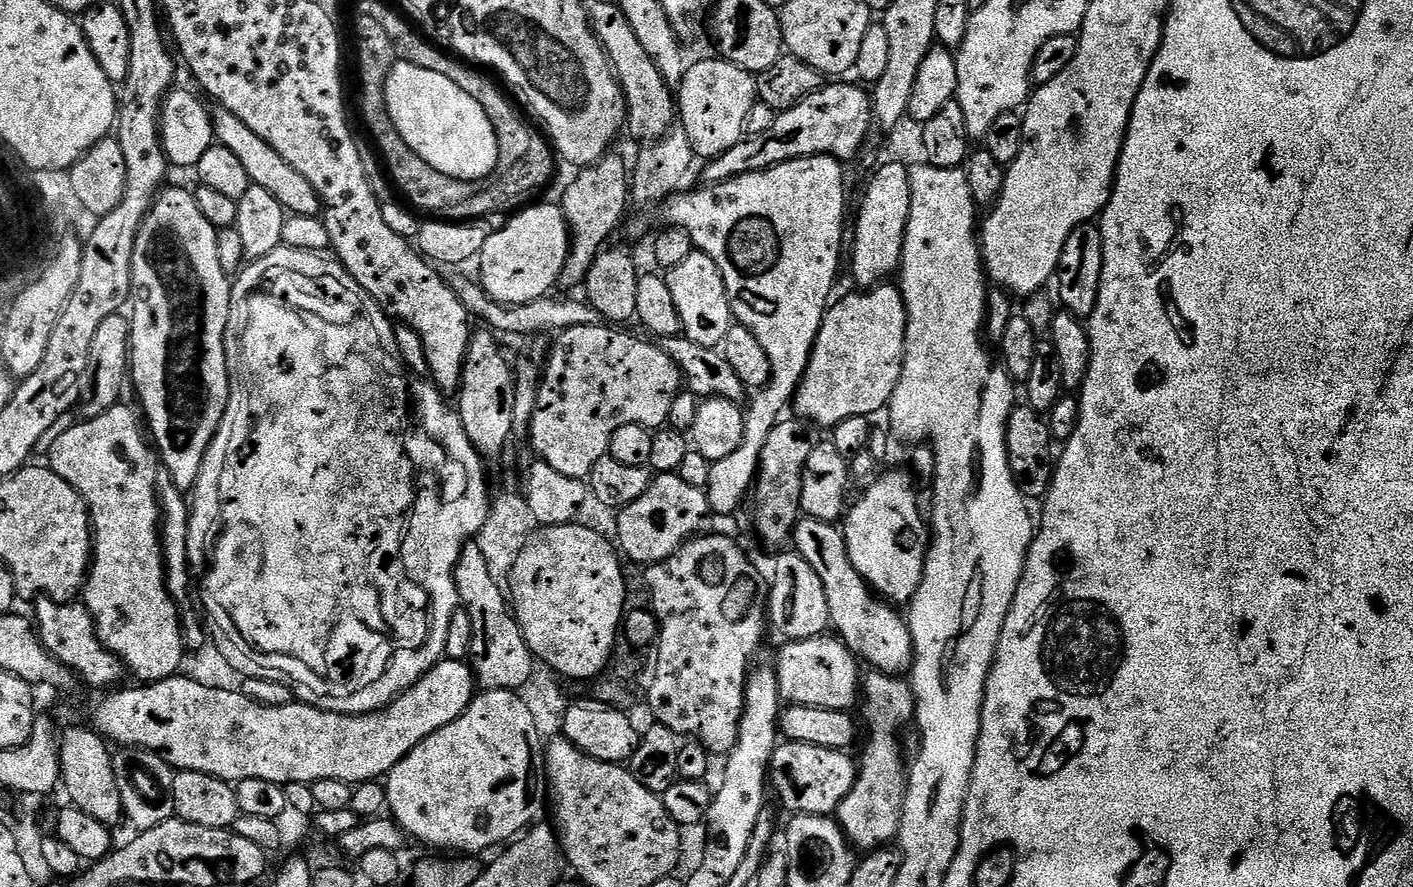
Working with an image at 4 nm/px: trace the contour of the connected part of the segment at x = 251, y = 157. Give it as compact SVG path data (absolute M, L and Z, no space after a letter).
M217 107L212 112L212 127L215 143L221 148L230 150L230 154L235 154L238 162L242 162L249 185L266 190L283 206L285 213L294 216L321 215L320 196L314 190L314 186L310 186L309 180L302 178L302 174L298 174L298 170L294 170L294 166L290 166L290 162L286 162L286 158L282 158L282 154L278 154L274 146L258 138L258 134L254 134L254 130L250 130L246 122L242 122L242 118L238 118L230 110Z

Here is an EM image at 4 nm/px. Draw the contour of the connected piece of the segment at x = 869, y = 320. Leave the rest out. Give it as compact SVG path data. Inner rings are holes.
M895 283L852 290L849 296L838 300L824 314L794 397L795 415L825 430L846 419L875 417L875 412L883 413L887 409L902 374L906 346L908 311Z

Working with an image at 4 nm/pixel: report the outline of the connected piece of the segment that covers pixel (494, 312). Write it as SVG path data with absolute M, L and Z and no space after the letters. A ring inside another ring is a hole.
M452 270L447 273L446 279L450 290L454 290L454 294L458 294L458 302L462 302L462 306L466 306L469 317L485 320L487 327L493 333L500 332L517 332L520 336L532 336L535 332L552 332L551 334L559 334L573 328L574 326L598 326L604 324L605 319L602 314L598 314L598 310L594 310L594 306L588 303L587 299L571 300L568 296L546 295L538 298L534 302L522 302L521 304L503 304L497 300L491 300L484 288L475 279L472 280L468 276L463 276L463 271Z

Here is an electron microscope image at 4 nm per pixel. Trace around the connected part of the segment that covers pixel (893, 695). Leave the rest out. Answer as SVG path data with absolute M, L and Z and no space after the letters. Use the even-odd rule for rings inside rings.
M872 670L862 680L862 708L863 704L868 741L858 755L856 785L840 803L838 823L857 849L871 850L891 845L900 830L900 810L904 806L906 787L906 760L904 764L904 756L900 753L900 728L913 719L916 701L907 679Z

